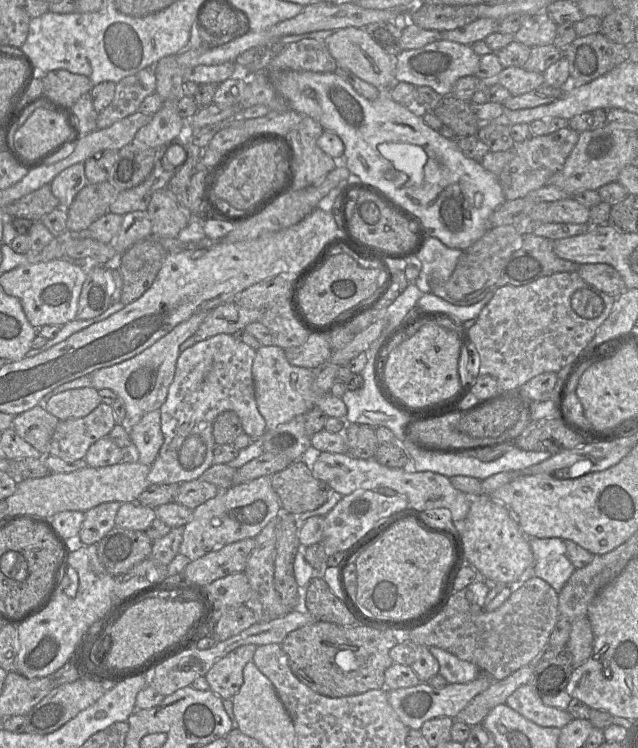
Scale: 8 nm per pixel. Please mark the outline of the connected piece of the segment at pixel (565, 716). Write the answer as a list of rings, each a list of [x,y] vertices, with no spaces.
[[[530,684],[517,688],[507,698],[505,704],[541,727],[562,729],[573,720],[567,710],[545,705],[538,692]]]

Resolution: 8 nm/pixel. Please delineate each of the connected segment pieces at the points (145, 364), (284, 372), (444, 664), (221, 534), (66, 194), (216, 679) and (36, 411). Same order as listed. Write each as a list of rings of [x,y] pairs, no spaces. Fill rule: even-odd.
[[[201,311],[193,314],[140,354],[116,365],[101,368],[89,375],[92,387],[96,390],[110,389],[124,402],[126,415],[124,418],[124,424],[122,425],[128,429],[128,434],[129,429],[137,424],[144,414],[153,410],[159,410],[165,402],[169,387],[174,379],[176,362],[180,354],[179,347],[186,339],[195,334],[199,326],[207,318],[209,312],[210,311]]]
[[[262,345],[256,350],[252,364],[254,392],[257,407],[265,419],[267,431],[274,430],[299,415],[306,415],[315,408],[323,411],[328,417],[345,419],[347,407],[341,398],[335,397],[331,392],[314,391],[316,371],[291,365],[286,358],[285,350],[279,346]]]
[[[429,647],[431,654],[439,662],[439,673],[448,684],[466,684],[482,674],[480,668],[470,662],[438,647]]]
[[[263,476],[247,483],[232,485],[193,510],[192,519],[183,527],[179,554],[195,561],[225,545],[256,538],[262,529],[282,513],[279,498],[271,485],[271,477]]]
[[[77,163],[60,172],[49,186],[59,201],[59,206],[67,209],[78,192],[87,184],[84,163]]]
[[[244,645],[217,661],[204,676],[209,690],[222,700],[232,699],[243,683],[243,668],[253,661],[257,646]]]
[[[38,404],[14,416],[12,427],[16,433],[42,455],[49,455],[49,445],[59,419]]]

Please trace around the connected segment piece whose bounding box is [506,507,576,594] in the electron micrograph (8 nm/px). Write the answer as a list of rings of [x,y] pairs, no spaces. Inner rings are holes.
[[[506,507],[510,517],[515,519],[515,526],[528,537],[529,545],[534,555],[534,565],[531,575],[546,581],[558,594],[576,568],[567,557],[565,542],[560,538],[538,538],[526,533],[519,516],[511,507]]]

